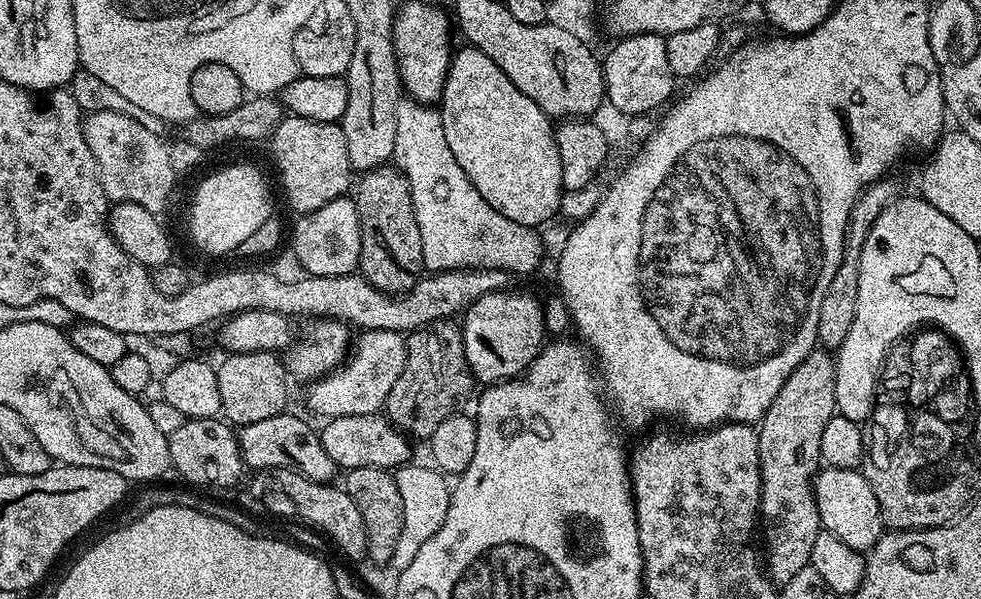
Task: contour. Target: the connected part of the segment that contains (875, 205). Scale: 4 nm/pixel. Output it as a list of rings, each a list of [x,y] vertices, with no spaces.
[[[881,178],[869,184],[854,202],[844,235],[844,257],[838,270],[834,270],[834,278],[830,278],[830,286],[826,286],[822,306],[818,306],[816,339],[821,349],[839,350],[842,342],[846,342],[846,334],[850,334],[850,326],[854,326],[854,313],[858,310],[858,262],[862,246],[866,242],[866,234],[870,234],[870,226],[874,226],[878,214],[882,214],[882,210],[890,206],[890,202],[901,195],[901,192],[902,188],[892,178]]]

